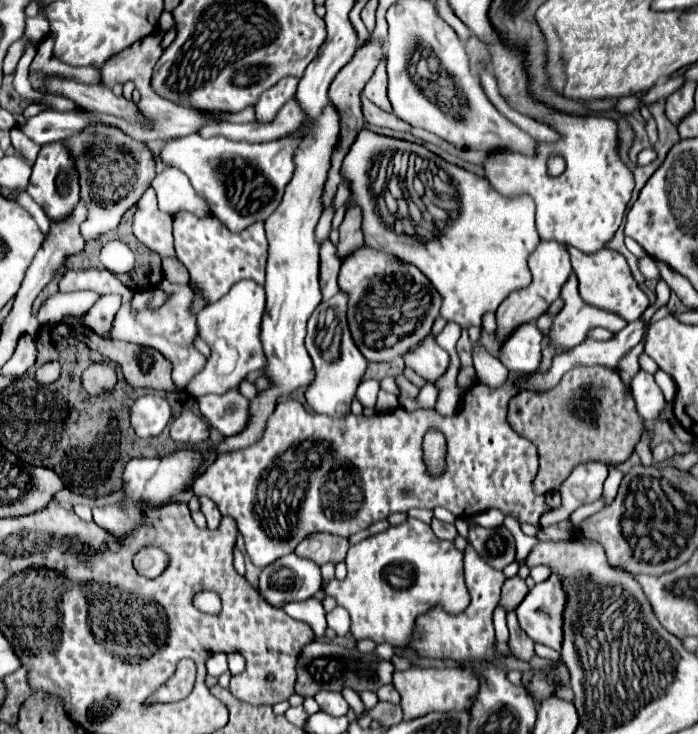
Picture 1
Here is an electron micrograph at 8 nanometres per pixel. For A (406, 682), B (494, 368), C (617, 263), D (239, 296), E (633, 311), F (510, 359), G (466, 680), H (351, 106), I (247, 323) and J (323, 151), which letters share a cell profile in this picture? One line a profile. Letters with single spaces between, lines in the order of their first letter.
A G
B
C E
D I
F
H
J

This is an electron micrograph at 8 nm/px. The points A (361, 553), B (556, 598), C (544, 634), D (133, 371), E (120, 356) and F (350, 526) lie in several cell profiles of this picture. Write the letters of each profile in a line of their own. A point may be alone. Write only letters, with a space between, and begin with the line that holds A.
A
B C
D E
F

